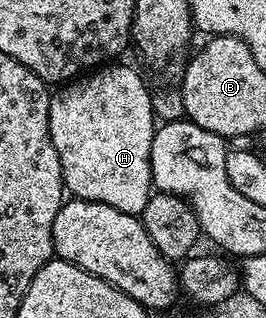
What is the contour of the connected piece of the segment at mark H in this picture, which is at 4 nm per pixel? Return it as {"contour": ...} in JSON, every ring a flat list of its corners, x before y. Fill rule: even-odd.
{"contour":[[121,62,102,65,52,92,49,100,49,136,55,145,55,153,59,153,66,192,72,198,111,205,128,215,140,216,154,190,151,173,154,96,149,95,144,77,135,68]]}

